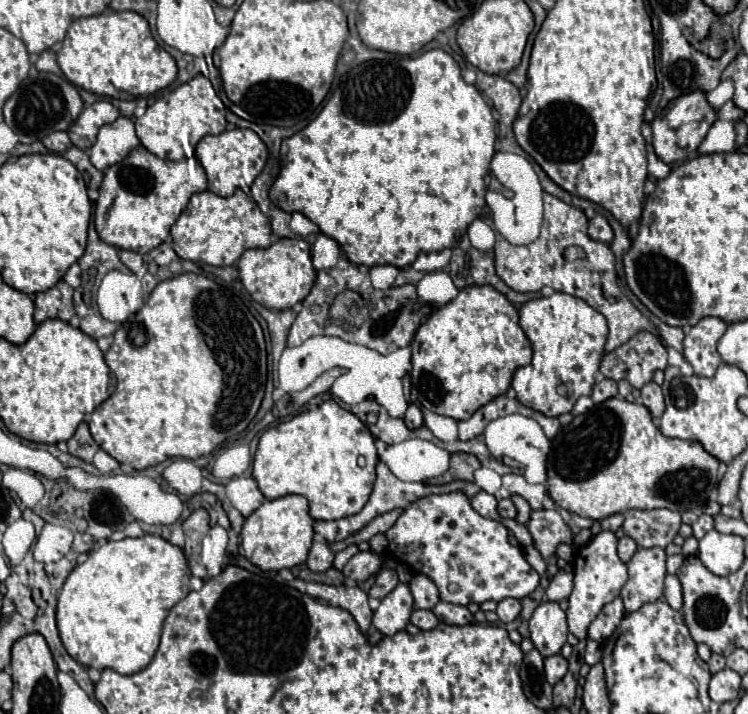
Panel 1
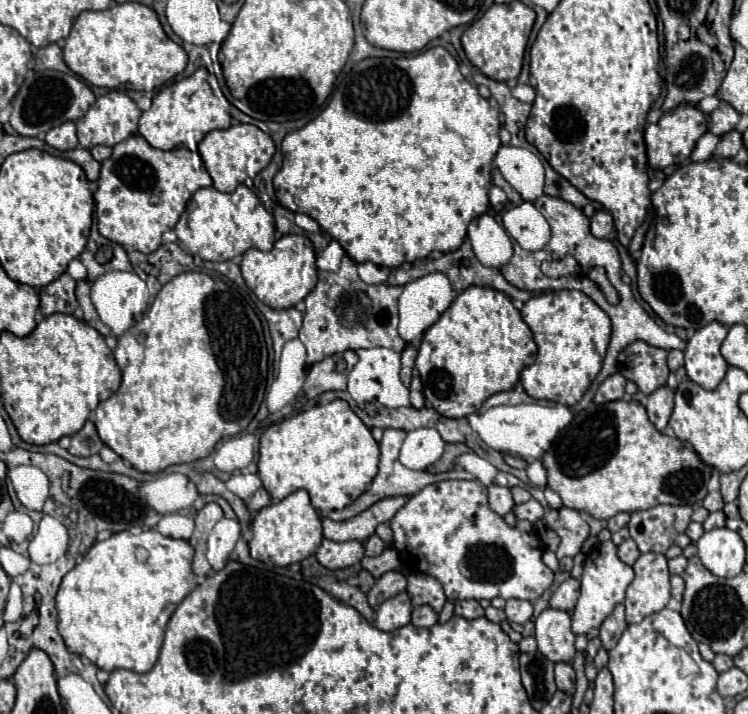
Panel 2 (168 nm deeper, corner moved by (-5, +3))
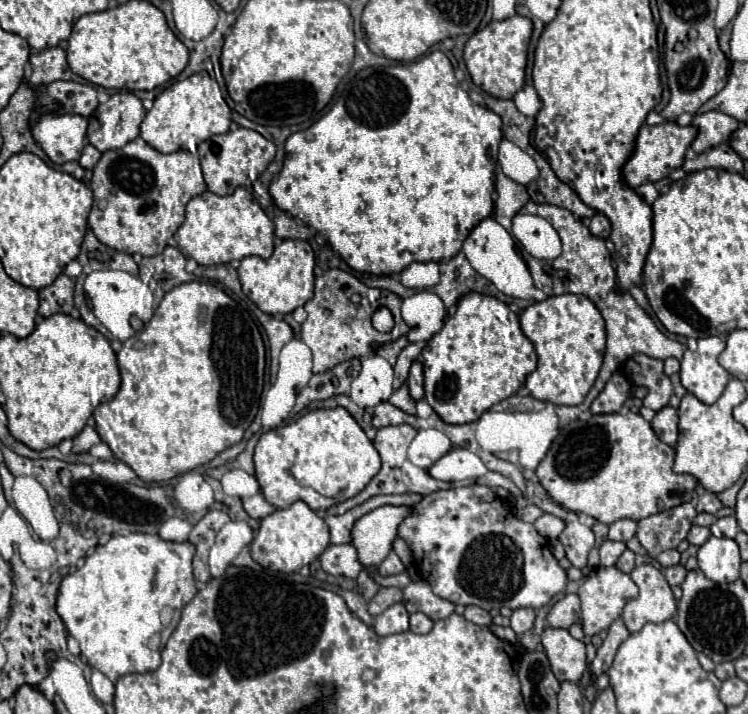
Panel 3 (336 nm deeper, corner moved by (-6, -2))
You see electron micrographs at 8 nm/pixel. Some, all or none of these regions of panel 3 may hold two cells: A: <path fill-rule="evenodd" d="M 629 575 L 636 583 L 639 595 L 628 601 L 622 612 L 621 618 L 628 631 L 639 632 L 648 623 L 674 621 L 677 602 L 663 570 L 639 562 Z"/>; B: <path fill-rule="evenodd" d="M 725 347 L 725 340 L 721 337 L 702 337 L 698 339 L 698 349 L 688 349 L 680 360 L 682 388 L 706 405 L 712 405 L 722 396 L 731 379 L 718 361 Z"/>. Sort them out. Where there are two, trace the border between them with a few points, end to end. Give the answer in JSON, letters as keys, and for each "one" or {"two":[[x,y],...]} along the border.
{"A":"one","B":"one"}

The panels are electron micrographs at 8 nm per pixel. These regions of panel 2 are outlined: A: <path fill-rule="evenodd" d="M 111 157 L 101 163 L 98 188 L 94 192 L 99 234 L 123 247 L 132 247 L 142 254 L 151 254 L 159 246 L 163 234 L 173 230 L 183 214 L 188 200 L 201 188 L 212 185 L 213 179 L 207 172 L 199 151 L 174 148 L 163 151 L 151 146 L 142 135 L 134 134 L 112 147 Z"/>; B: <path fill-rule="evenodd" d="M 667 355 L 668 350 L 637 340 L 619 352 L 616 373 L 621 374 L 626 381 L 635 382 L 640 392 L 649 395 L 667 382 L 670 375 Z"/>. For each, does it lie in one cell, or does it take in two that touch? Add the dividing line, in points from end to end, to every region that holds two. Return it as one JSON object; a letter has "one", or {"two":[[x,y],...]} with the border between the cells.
{"A":"one","B":"one"}

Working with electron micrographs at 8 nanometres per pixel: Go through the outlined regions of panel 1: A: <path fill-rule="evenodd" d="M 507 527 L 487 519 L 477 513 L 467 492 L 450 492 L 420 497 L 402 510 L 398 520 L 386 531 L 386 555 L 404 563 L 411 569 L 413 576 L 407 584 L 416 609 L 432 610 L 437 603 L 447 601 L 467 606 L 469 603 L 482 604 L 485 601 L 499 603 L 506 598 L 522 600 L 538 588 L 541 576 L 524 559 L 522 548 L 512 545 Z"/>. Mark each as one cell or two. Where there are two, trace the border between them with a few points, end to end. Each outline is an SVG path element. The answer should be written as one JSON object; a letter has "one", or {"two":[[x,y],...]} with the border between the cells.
{"A":{"two":[[414,574],[425,574],[434,583],[438,596],[441,599]]}}

